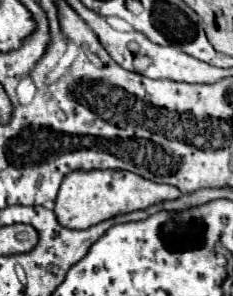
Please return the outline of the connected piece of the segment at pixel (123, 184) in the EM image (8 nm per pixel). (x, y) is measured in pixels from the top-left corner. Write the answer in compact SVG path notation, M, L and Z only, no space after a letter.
M75 170L65 176L59 188L59 194L55 200L55 214L65 228L83 230L107 218L113 218L117 214L145 210L151 204L157 204L163 200L175 200L179 196L181 196L179 188L171 184L151 182L127 170Z

